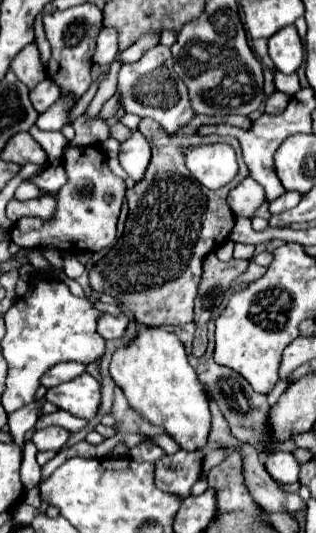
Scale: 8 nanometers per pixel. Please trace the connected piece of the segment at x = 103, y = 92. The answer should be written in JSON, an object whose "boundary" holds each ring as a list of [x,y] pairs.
{"boundary":[[[118,59],[110,65],[110,73],[108,73],[108,79],[104,79],[102,83],[100,83],[100,87],[98,87],[98,93],[96,93],[96,97],[92,99],[92,103],[90,103],[90,107],[88,107],[88,115],[92,115],[92,117],[96,117],[98,113],[100,113],[100,109],[102,109],[102,105],[114,95],[114,91],[116,91],[116,81],[118,81],[118,69],[120,69],[122,65],[118,65]]]}

